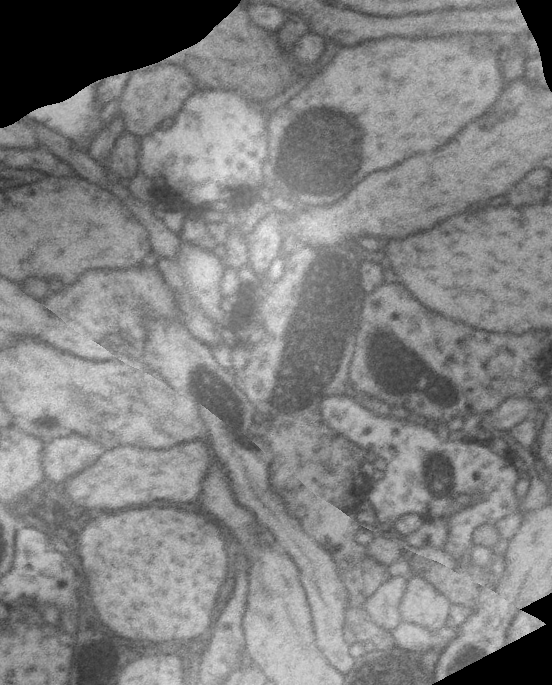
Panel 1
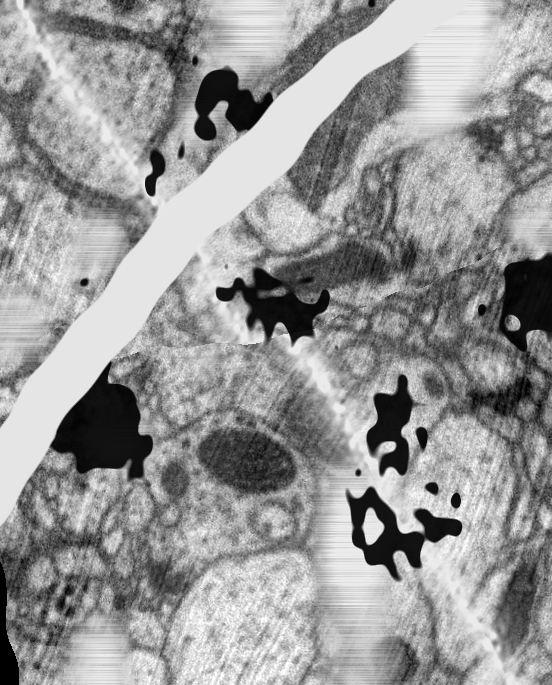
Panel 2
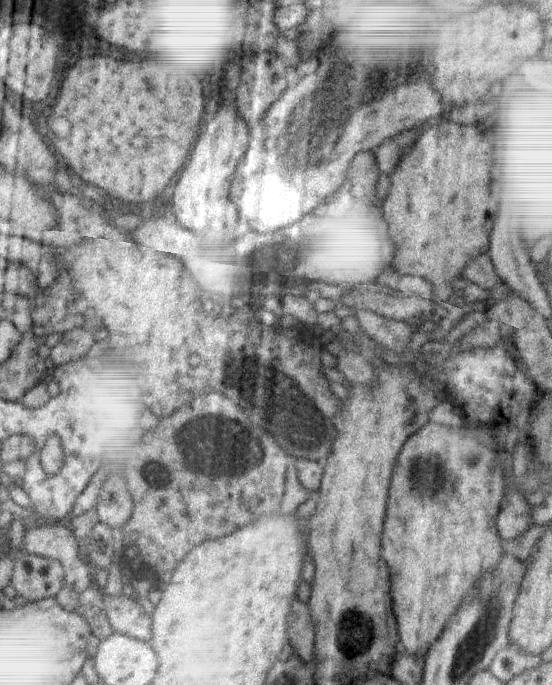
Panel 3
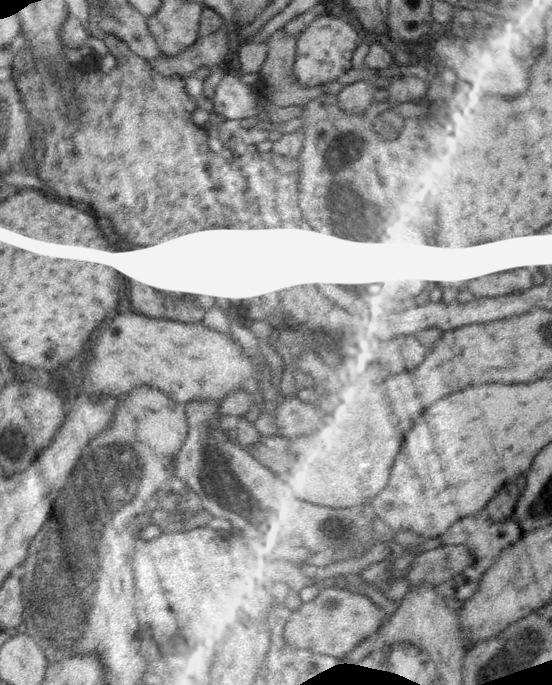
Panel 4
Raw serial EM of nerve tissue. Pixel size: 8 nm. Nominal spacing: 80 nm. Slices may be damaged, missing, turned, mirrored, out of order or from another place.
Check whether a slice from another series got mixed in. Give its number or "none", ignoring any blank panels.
none

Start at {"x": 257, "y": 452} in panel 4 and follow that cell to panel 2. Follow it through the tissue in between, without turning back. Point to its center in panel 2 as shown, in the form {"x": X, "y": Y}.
{"x": 389, "y": 323}

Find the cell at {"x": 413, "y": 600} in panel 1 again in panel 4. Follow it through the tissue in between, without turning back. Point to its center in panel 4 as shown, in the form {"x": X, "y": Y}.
{"x": 175, "y": 29}

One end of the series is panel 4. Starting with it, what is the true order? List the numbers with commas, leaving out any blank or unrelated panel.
4, 2, 3, 1

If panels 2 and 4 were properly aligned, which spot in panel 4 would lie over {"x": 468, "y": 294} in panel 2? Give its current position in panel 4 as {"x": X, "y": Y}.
{"x": 289, "y": 559}

